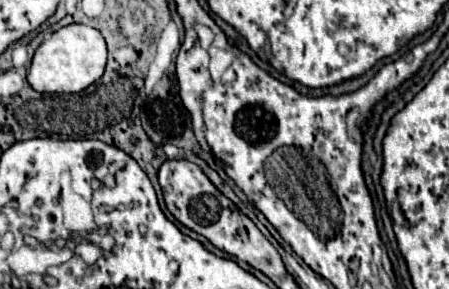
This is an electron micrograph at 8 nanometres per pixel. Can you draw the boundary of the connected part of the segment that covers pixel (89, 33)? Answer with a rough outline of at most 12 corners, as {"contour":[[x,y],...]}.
{"contour":[[69,24],[35,50],[27,82],[75,94],[101,78],[101,32]]}

